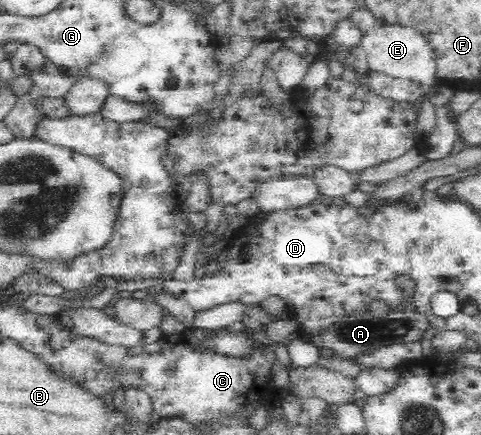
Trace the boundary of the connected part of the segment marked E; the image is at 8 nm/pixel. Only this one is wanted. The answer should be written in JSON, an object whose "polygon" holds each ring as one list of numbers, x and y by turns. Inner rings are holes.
{"polygon":[[375,24,363,32,361,45,366,52,369,72,392,79,406,79,428,87,436,83,437,65,433,51,419,30,396,24,384,26]]}

